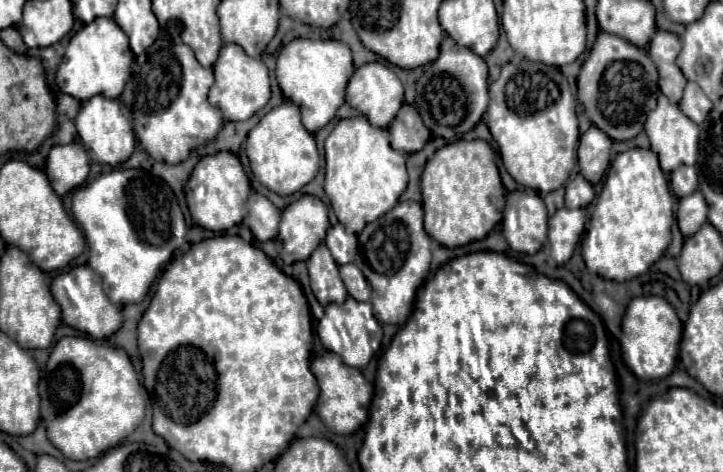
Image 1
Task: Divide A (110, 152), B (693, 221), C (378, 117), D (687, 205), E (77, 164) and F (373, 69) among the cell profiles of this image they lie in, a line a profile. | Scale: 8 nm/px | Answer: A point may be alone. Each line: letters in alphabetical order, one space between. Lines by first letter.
A
B D
C F
E

